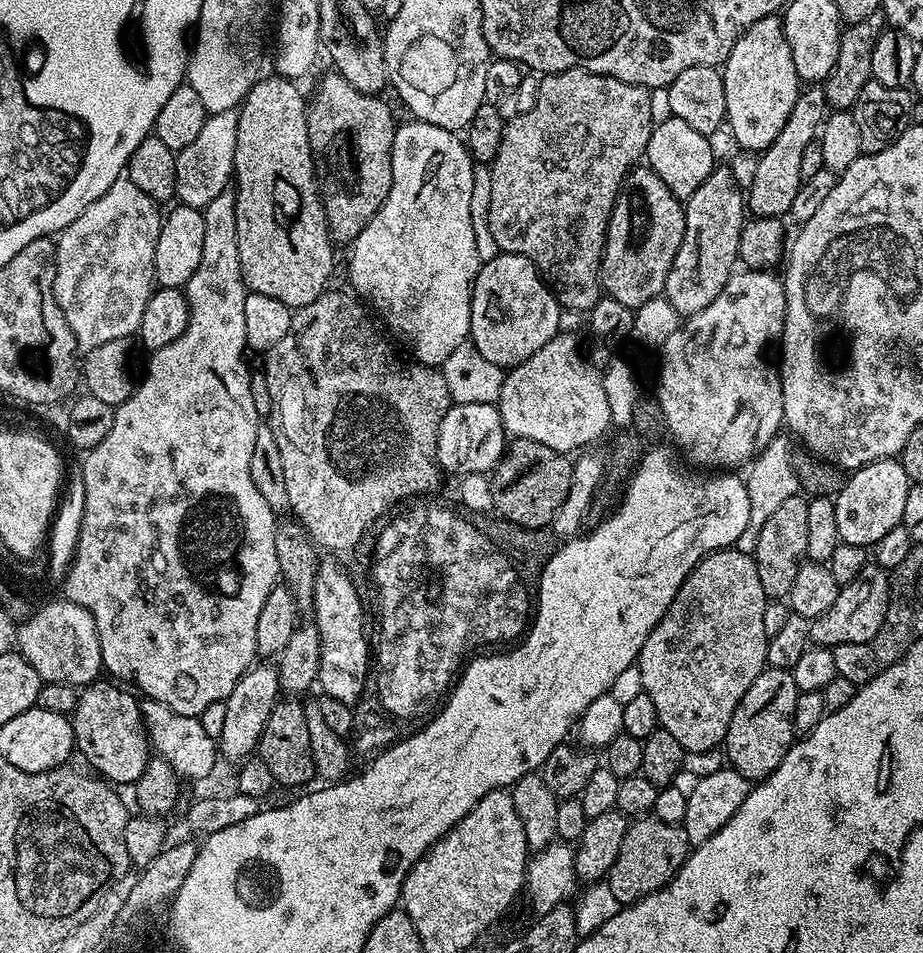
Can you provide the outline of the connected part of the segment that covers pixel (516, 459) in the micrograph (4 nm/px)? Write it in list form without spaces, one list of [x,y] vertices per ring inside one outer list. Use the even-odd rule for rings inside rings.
[[[513,439],[500,460],[493,469],[490,478],[496,482],[494,508],[507,522],[520,525],[527,529],[545,529],[552,523],[558,507],[565,501],[572,485],[573,461],[562,452],[551,450],[540,442],[531,442],[530,439]]]

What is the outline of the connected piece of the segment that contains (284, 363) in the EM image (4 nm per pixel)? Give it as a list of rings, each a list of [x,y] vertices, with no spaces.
[[[326,290],[305,308],[295,309],[290,330],[286,330],[286,338],[282,338],[282,342],[278,342],[278,346],[274,346],[263,357],[264,380],[269,384],[265,385],[272,390],[280,387],[280,393],[277,391],[274,396],[274,420],[278,425],[278,450],[282,450],[282,470],[286,470],[288,508],[291,513],[294,512],[292,514],[295,519],[308,533],[316,548],[328,554],[333,548],[344,549],[352,544],[357,536],[360,536],[360,529],[364,524],[376,516],[376,512],[380,512],[381,508],[385,508],[385,505],[400,499],[405,493],[416,492],[423,497],[439,486],[442,469],[436,463],[436,439],[444,413],[453,405],[446,378],[439,367],[428,367],[415,359],[403,360],[402,357],[395,356],[391,346],[384,341],[383,334],[372,325],[371,318],[364,313],[365,305],[355,295],[347,296],[344,292],[332,291]]]

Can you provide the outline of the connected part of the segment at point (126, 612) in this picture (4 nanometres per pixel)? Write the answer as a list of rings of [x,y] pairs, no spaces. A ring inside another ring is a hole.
[[[225,190],[214,198],[214,202],[202,209],[206,227],[202,241],[202,262],[194,270],[194,278],[186,286],[190,322],[186,330],[170,346],[151,353],[147,358],[148,369],[142,372],[142,379],[126,402],[115,405],[114,422],[110,434],[86,453],[82,460],[86,486],[85,514],[82,516],[81,534],[76,553],[68,574],[63,580],[63,595],[71,604],[86,609],[94,618],[102,650],[103,671],[109,677],[131,686],[147,699],[164,703],[178,714],[199,717],[210,702],[225,701],[234,686],[253,667],[257,659],[256,639],[258,638],[258,614],[266,602],[266,594],[278,582],[280,575],[278,556],[275,553],[275,532],[277,513],[266,506],[266,498],[258,494],[254,478],[250,478],[250,457],[254,455],[254,438],[258,427],[258,417],[252,397],[254,385],[248,373],[248,364],[243,360],[246,353],[246,298],[249,291],[244,287],[242,266],[238,258],[238,214],[236,213],[235,191]]]

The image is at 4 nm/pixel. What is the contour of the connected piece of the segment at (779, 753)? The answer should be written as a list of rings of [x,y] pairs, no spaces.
[[[765,667],[754,678],[754,686],[742,694],[738,710],[730,718],[726,738],[722,745],[726,760],[736,771],[741,772],[749,782],[765,780],[786,758],[792,749],[798,733],[794,726],[794,706],[798,693],[791,671],[786,668]]]

